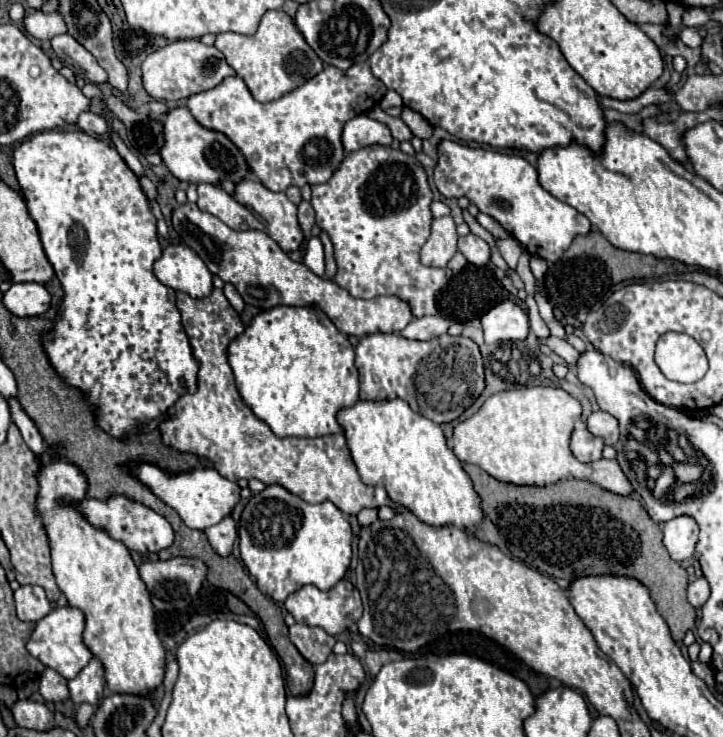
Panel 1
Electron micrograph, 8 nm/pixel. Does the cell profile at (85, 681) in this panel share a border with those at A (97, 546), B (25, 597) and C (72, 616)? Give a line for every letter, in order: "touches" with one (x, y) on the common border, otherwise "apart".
A: touches (102, 666)
B: apart
C: touches (81, 670)

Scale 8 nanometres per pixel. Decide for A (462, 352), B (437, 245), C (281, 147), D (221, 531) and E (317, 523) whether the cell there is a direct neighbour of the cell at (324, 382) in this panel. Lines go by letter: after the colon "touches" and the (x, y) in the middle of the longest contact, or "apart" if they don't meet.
A: touches (358, 373)
B: apart
C: apart
D: apart
E: apart

